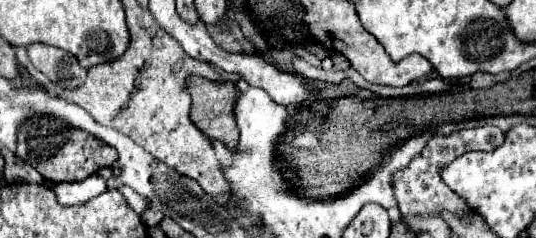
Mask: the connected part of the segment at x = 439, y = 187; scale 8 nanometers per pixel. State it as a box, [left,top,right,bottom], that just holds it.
[392,125,505,221]

